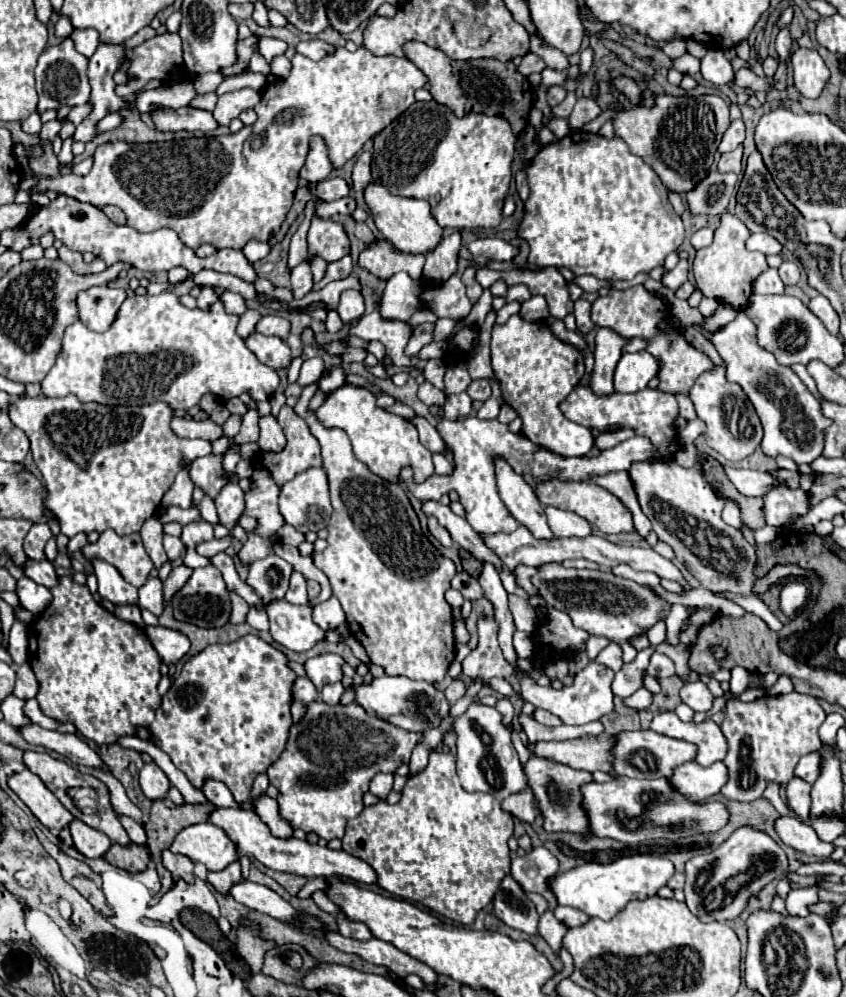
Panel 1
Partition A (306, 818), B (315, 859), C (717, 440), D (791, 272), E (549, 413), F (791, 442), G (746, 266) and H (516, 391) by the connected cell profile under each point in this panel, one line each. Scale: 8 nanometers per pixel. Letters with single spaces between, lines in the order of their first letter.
A
B
C
D
E H
F
G

